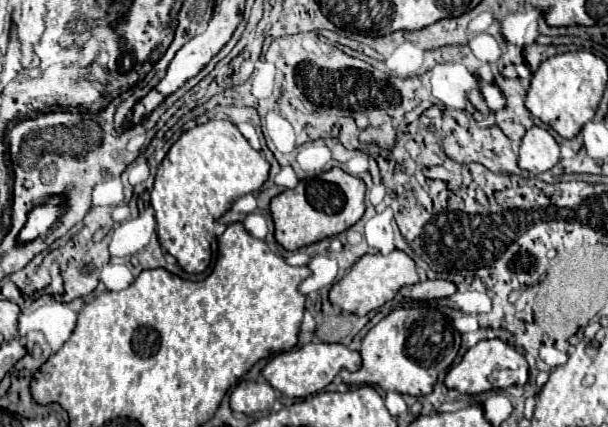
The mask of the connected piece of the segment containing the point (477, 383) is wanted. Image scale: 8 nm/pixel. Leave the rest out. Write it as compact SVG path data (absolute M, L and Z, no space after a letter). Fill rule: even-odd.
M489 339L489 341L479 341L475 347L471 347L463 355L459 365L449 369L445 377L445 385L449 389L457 389L461 393L475 395L475 393L483 393L491 389L505 389L509 385L525 385L527 373L529 373L527 361L515 347L511 347L509 343L501 339Z

